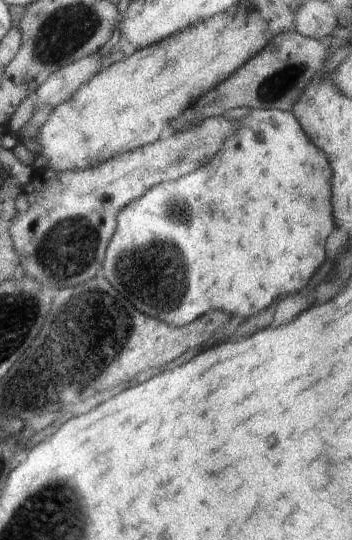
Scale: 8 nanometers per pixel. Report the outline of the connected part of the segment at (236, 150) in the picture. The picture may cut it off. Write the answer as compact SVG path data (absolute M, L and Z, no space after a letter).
M251 109L251 112L239 120L240 127L231 133L210 161L205 162L189 174L180 176L175 180L165 180L154 187L147 189L139 198L126 204L116 216L116 229L106 248L105 264L101 268L101 275L111 282L111 286L123 286L123 296L147 316L159 318L173 326L187 324L197 316L209 310L225 310L239 316L253 316L263 306L271 304L277 296L301 290L315 270L325 260L325 238L333 232L333 212L331 212L331 166L327 156L301 130L299 122L291 111L279 109Z

